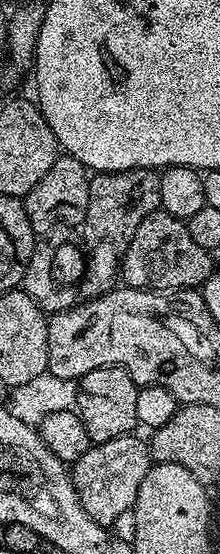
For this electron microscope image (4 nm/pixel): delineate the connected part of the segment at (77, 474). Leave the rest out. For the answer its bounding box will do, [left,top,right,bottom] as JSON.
[71,434,151,526]

